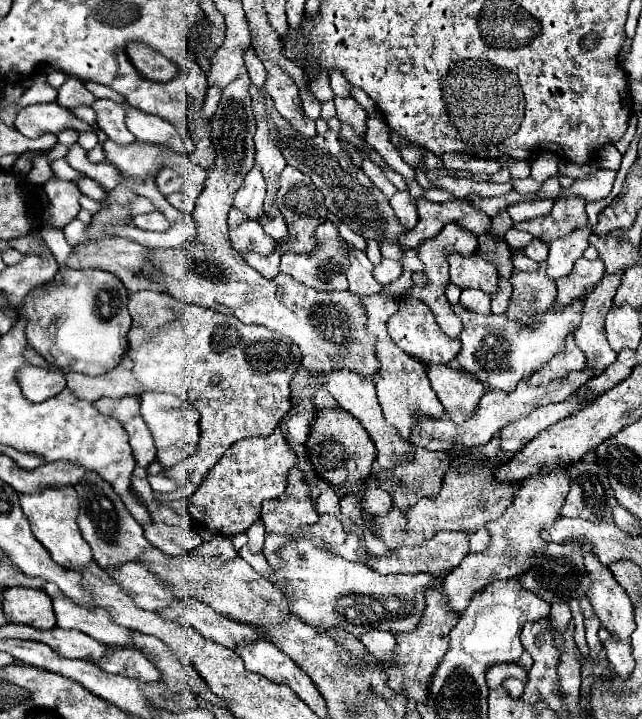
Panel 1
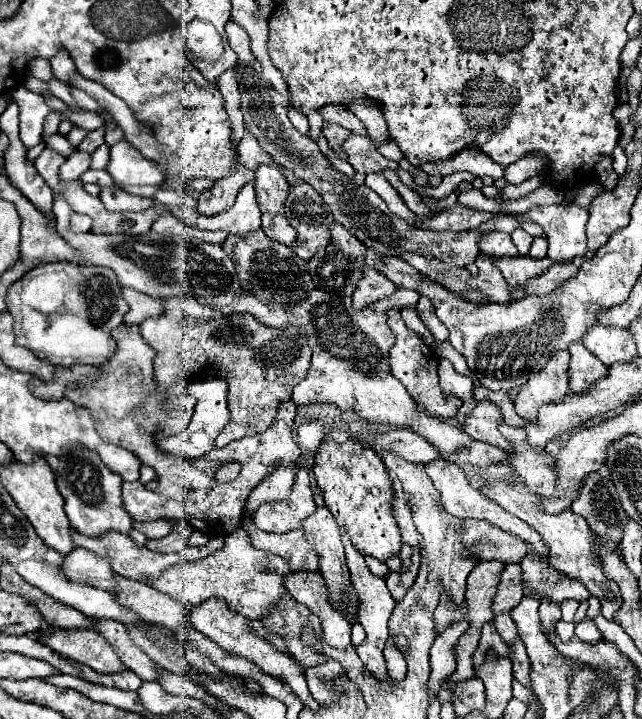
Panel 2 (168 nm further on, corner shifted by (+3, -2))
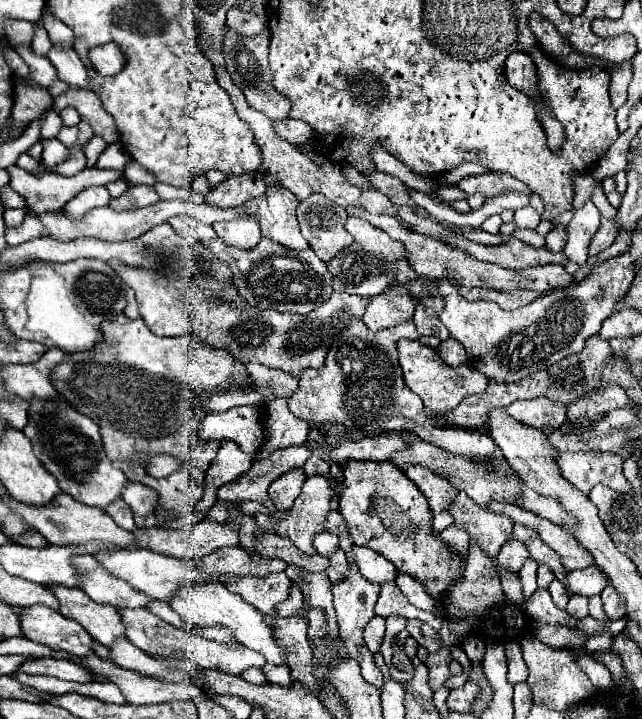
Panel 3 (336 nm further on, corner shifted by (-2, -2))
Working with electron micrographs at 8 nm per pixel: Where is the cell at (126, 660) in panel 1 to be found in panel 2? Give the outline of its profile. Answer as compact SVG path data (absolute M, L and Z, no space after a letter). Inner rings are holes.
M48 628L46 632L38 632L38 642L56 650L58 654L72 658L80 664L86 664L102 674L124 672L126 666L116 656L112 646L104 642L100 634L94 630L60 630Z

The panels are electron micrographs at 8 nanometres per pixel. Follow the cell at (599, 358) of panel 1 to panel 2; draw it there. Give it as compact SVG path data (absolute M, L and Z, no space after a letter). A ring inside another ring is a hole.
M572 342L568 350L570 350L570 392L576 394L576 390L588 390L592 382L598 382L600 378L608 376L608 368L580 342Z

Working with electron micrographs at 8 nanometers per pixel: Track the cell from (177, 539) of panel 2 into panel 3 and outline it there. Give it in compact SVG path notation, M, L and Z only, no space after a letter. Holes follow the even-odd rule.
M115 502L115 504L107 510L107 514L109 514L123 530L127 530L127 532L135 532L135 530L137 530L137 524L135 524L135 520L133 520L133 512L131 512L131 508L129 508L125 502Z

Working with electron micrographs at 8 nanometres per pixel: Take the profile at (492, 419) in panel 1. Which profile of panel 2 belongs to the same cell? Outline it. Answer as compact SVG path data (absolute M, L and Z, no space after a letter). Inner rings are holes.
M396 428L384 434L374 434L368 440L360 440L364 448L372 450L392 450L392 454L408 460L408 462L422 462L428 464L440 458L438 450L426 442L420 434L412 432L410 428Z

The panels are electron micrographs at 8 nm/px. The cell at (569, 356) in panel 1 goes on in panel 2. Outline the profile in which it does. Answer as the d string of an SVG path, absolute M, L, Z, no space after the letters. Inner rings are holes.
M566 350L556 352L548 364L536 372L526 386L520 388L514 398L516 414L524 420L536 418L536 410L548 402L560 402L568 390L568 362L570 354Z

